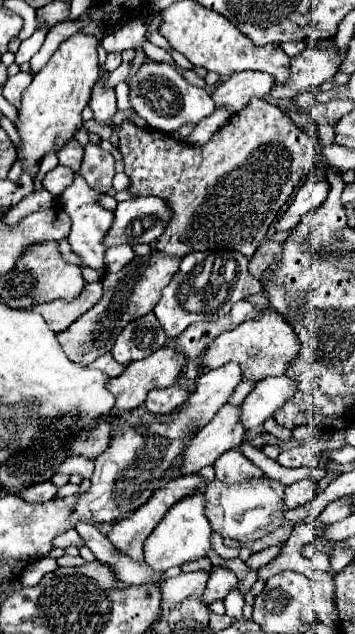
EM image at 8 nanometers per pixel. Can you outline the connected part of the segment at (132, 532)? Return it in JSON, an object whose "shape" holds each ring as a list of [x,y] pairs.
{"shape":[[[197,475],[177,477],[177,481],[173,481],[173,485],[169,485],[169,489],[159,489],[159,491],[155,491],[153,497],[151,497],[145,505],[141,505],[137,511],[131,513],[131,517],[121,519],[121,521],[115,521],[115,523],[111,525],[111,531],[107,533],[107,539],[113,543],[113,547],[115,547],[119,553],[123,553],[123,555],[131,557],[133,561],[145,565],[145,561],[143,561],[143,543],[145,543],[145,539],[149,537],[149,533],[155,529],[155,525],[159,523],[159,519],[167,513],[169,505],[173,505],[173,501],[179,501],[181,497],[185,497],[185,493],[189,493],[189,489],[203,489],[203,485],[205,485],[203,479],[197,477]]]}

